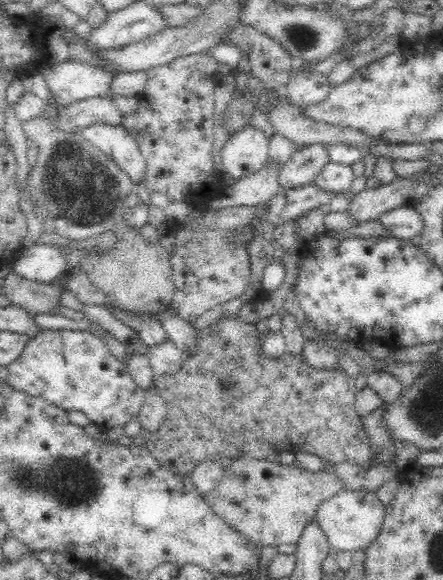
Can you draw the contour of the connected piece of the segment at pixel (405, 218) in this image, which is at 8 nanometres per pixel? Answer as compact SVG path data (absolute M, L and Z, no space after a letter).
M400 206L380 214L381 227L389 231L396 239L411 240L420 235L422 220L412 206Z

